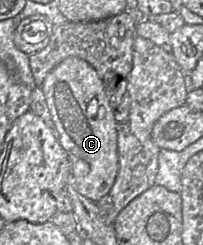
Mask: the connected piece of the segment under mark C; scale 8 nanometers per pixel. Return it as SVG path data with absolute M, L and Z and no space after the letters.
M69 57L48 73L41 88L54 130L69 158L72 187L98 202L110 191L119 168L115 110L110 106L103 82L88 62Z

